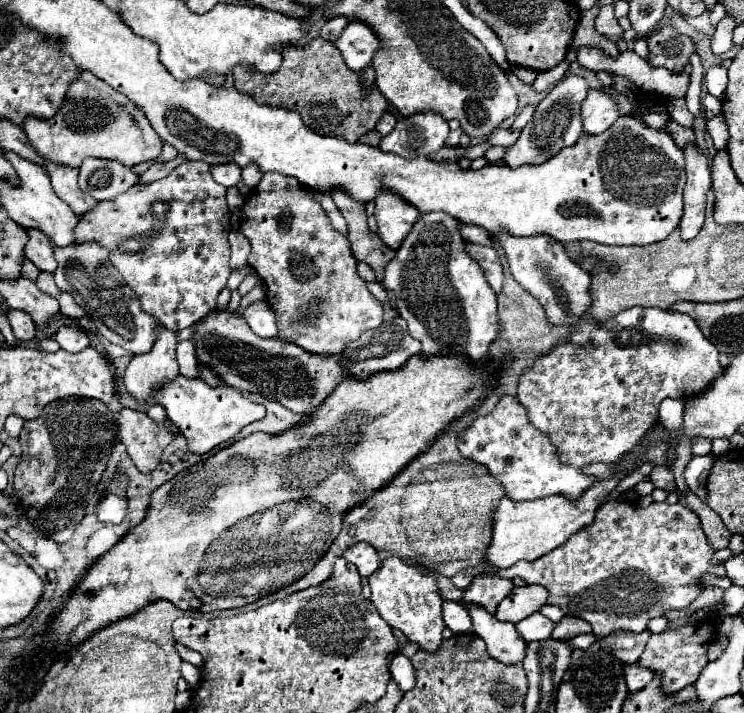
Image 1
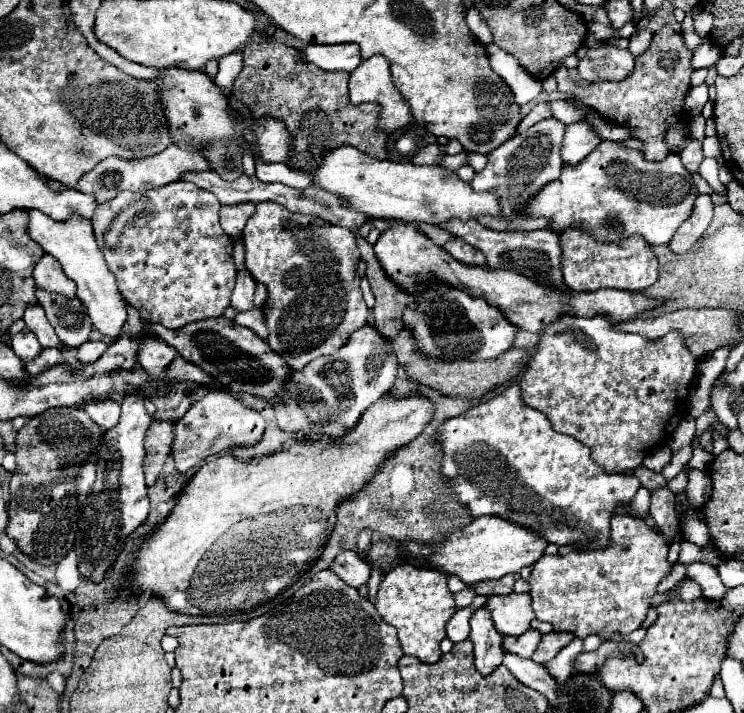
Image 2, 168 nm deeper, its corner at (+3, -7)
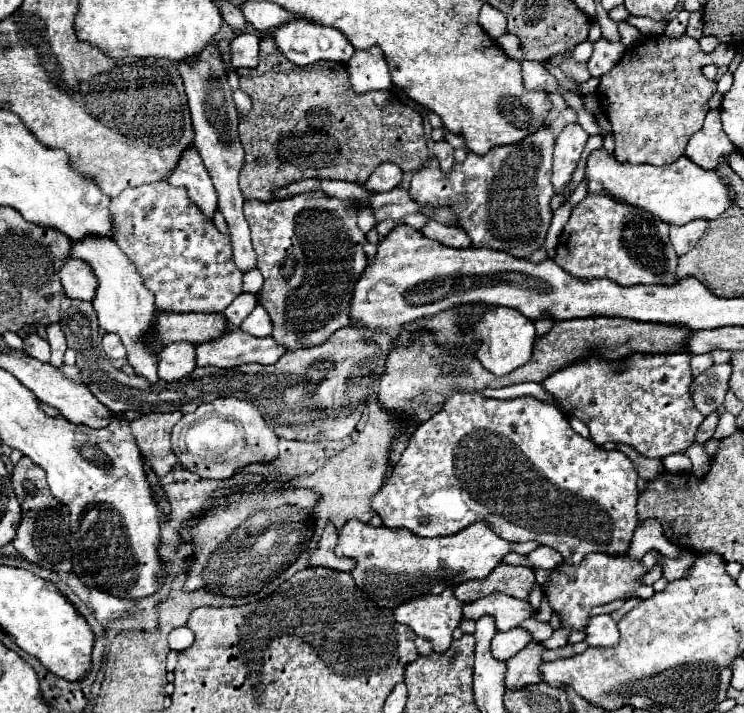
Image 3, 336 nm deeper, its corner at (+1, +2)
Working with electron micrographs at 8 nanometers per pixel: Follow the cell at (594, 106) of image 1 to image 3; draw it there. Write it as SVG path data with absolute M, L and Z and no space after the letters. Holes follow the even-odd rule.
M568 124L560 136L556 138L554 148L554 172L552 172L552 184L556 192L564 192L566 182L570 180L574 168L578 166L578 160L582 156L582 150L586 146L588 134L580 124Z

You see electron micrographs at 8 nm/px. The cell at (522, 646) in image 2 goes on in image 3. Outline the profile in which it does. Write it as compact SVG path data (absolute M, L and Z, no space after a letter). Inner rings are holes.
M514 628L508 632L496 632L496 636L492 640L492 654L500 660L508 660L508 658L516 656L530 640L532 640L532 636L524 628Z

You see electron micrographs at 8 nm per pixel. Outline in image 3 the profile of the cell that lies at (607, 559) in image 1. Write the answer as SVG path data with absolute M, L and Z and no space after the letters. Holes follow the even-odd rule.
M596 552L596 554L586 556L582 564L566 564L566 560L562 560L556 568L550 570L548 582L544 588L544 596L548 604L552 606L556 614L560 614L562 622L560 622L560 628L554 630L554 634L544 642L544 646L546 648L564 646L572 632L584 632L588 628L592 608L618 602L618 600L626 602L634 598L634 590L644 586L642 582L644 574L646 574L644 562L634 560L628 554L626 556L606 556L602 552L600 554Z

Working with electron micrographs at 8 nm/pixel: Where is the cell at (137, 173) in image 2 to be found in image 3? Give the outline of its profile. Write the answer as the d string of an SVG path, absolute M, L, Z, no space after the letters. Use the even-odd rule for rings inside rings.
M188 146L182 152L178 164L174 166L174 172L170 172L170 176L166 176L166 182L172 186L188 188L190 200L194 200L194 204L206 216L212 218L214 210L218 208L216 190L210 180L210 174L206 172L206 166L202 164L202 158L198 156L198 150L194 146Z

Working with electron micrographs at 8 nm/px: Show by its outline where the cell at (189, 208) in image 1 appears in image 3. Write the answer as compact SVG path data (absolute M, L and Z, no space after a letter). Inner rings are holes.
M152 182L152 184L144 184L138 188L126 188L126 192L120 192L118 198L112 198L110 202L110 214L114 220L114 236L110 236L112 242L118 244L118 248L130 258L130 262L136 266L136 270L140 272L146 288L156 296L154 304L156 308L162 312L224 312L234 298L242 292L242 272L238 272L234 260L232 260L232 248L230 248L230 238L226 234L222 234L212 220L206 220L206 216L202 216L202 212L198 212L198 206L186 196L186 188L174 188L168 182Z

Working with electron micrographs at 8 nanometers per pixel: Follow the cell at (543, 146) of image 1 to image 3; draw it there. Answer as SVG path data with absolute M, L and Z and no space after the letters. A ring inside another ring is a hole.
M542 126L518 144L490 148L486 156L468 152L466 160L454 164L454 170L448 176L440 172L438 160L430 158L414 172L408 192L420 204L452 206L454 212L462 216L460 226L470 232L472 246L528 258L530 252L544 244L552 220L552 150L554 132L550 126Z

